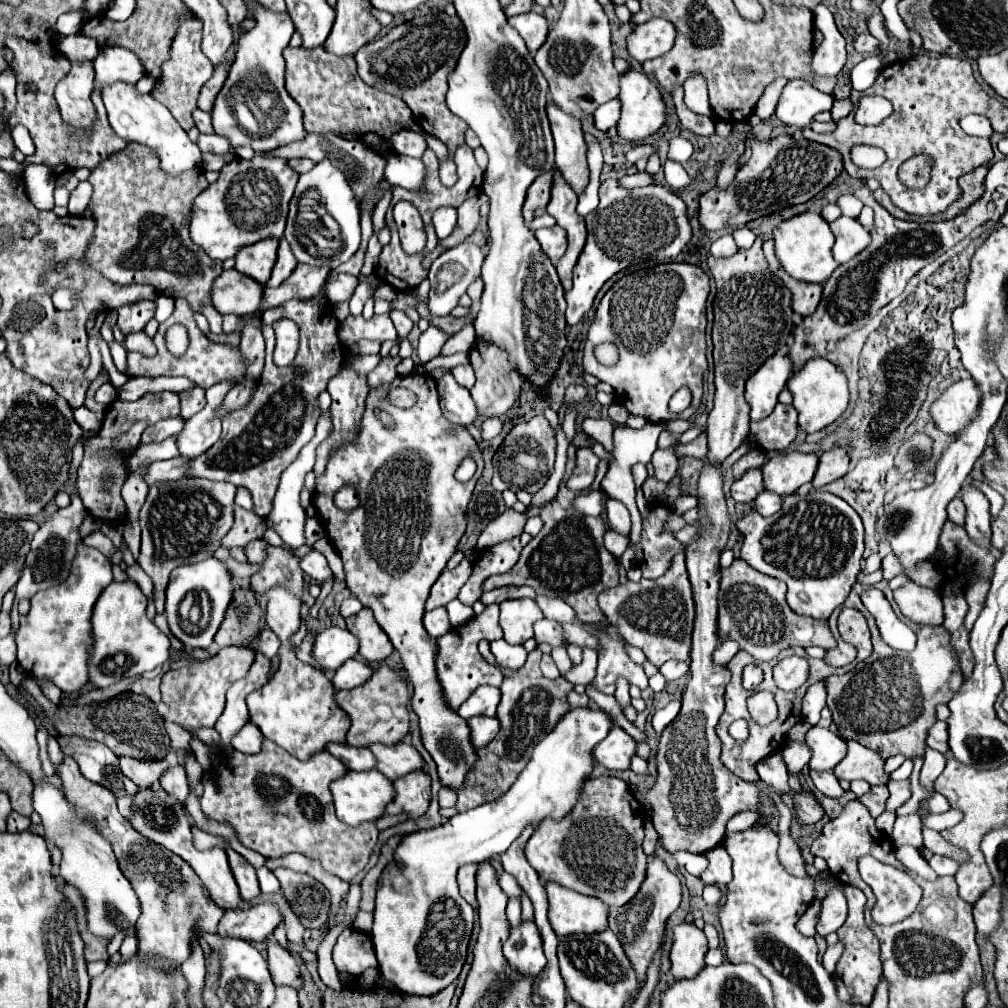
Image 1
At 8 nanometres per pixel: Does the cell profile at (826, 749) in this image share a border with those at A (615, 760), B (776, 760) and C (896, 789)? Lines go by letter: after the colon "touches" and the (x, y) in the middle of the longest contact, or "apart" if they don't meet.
A: apart
B: apart
C: apart

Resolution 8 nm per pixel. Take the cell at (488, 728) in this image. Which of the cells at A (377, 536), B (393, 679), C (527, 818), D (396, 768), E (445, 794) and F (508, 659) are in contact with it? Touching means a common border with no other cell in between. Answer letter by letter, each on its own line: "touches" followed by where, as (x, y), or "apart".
A: touches (470, 735)
B: apart
C: apart
D: apart
E: apart
F: apart

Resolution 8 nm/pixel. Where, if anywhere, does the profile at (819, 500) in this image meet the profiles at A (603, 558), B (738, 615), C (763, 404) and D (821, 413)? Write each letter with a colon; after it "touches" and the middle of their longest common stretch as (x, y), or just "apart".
A: apart
B: touches (785, 590)
C: apart
D: apart

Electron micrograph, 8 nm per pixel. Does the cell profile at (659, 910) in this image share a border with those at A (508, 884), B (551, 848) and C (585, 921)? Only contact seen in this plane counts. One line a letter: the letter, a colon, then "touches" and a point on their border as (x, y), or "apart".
A: apart
B: touches (638, 889)
C: touches (607, 917)

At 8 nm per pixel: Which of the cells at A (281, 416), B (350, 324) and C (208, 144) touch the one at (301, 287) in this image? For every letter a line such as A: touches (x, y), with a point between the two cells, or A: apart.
A: touches (298, 298)
B: apart
C: apart

